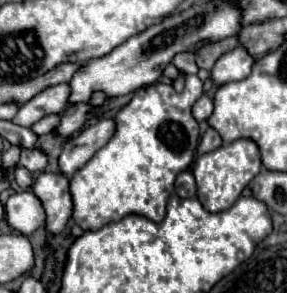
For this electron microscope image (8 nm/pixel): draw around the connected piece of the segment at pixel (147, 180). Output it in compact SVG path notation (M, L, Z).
M196 74L186 76L184 92L176 92L170 84L156 82L140 88L134 98L116 114L116 134L100 148L70 182L70 194L74 200L72 220L82 230L98 230L110 222L118 222L128 214L140 214L152 222L160 222L166 216L166 202L174 192L174 180L180 172L188 170L198 146L200 126L192 116L192 104L202 96L202 80Z

